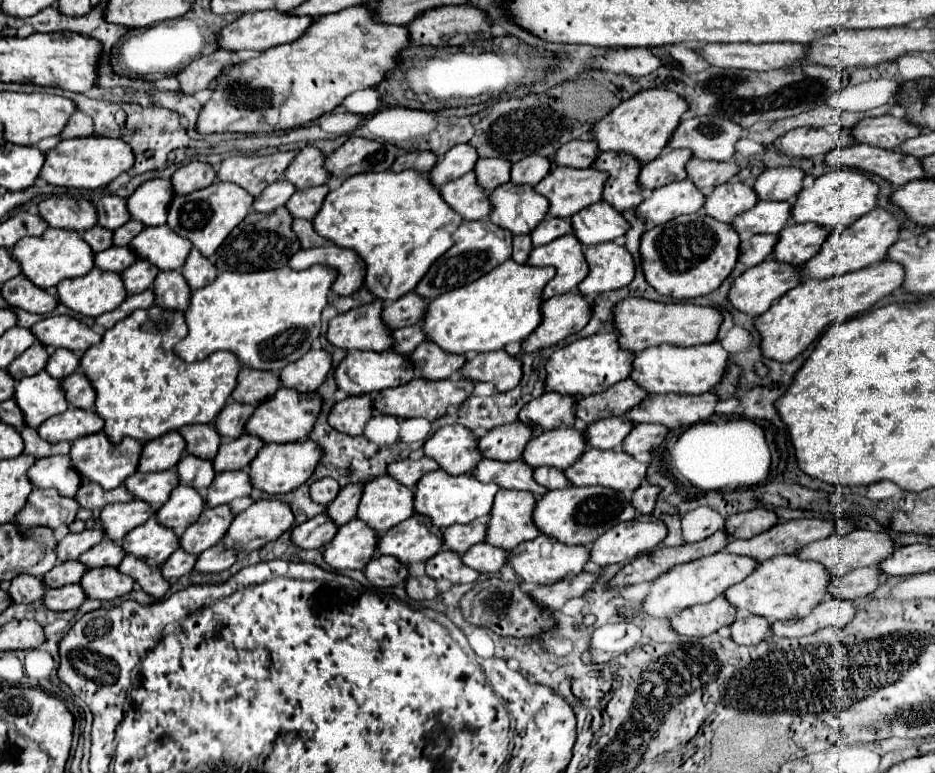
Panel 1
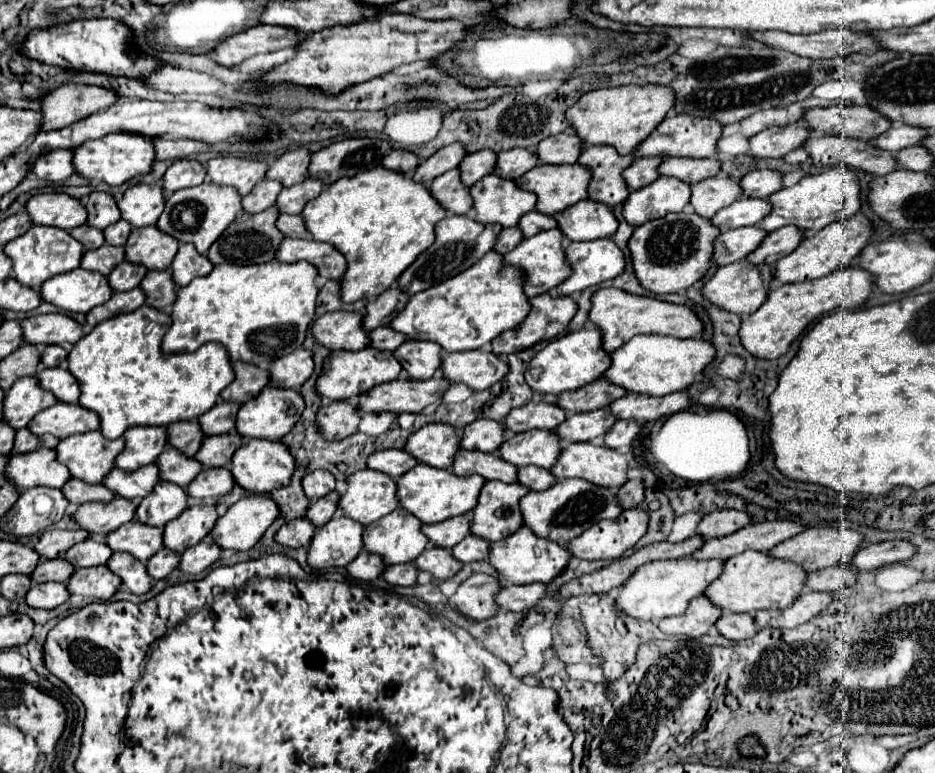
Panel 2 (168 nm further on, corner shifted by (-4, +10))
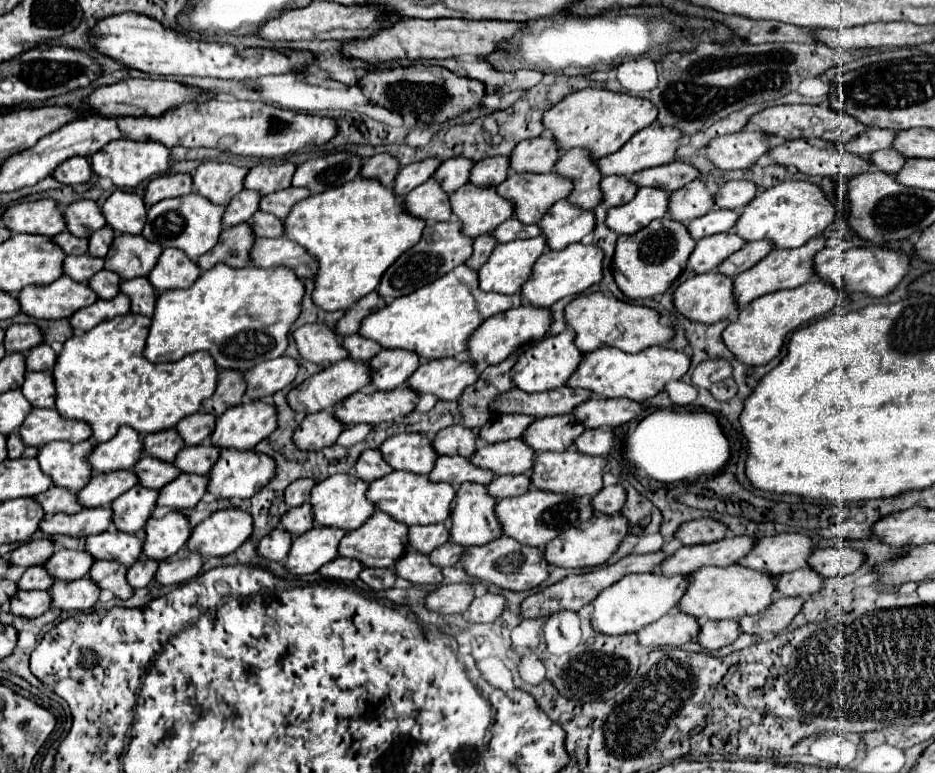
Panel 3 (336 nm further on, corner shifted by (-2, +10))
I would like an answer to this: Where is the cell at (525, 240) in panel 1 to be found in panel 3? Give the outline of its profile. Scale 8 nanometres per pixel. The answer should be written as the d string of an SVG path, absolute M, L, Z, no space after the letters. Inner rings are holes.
M479 235L475 239L475 253L471 255L471 261L467 261L467 265L473 267L473 269L483 267L483 261L489 259L495 245L497 245L497 239L493 235Z

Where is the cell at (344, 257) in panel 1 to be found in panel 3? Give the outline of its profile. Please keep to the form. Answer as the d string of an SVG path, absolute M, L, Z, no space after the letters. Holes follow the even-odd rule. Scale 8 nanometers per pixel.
M287 237L257 239L251 249L251 261L265 269L275 265L291 267L303 279L313 279L317 275L315 257L311 257L301 245L295 245L295 241Z

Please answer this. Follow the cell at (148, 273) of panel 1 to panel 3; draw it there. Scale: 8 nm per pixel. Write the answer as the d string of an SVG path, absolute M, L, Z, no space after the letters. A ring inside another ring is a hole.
M99 271L95 273L95 277L91 277L89 281L91 289L95 289L95 293L101 297L101 299L111 299L119 293L119 285L121 285L121 277L113 271Z

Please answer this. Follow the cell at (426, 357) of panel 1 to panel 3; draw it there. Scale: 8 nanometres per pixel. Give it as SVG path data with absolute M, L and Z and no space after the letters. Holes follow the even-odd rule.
M383 349L377 357L371 359L373 385L381 391L401 387L409 381L409 377L415 373L419 365L421 365L421 359L413 351Z

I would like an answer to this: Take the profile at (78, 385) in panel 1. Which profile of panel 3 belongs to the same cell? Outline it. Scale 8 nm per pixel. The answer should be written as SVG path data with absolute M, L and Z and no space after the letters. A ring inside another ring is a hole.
M29 371L21 391L33 407L55 407L55 383L51 371Z

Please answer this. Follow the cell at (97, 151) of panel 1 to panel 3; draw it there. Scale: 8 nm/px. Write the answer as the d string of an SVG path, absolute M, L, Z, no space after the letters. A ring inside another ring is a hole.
M131 139L111 141L99 153L91 155L91 169L97 177L109 177L117 187L133 189L147 177L161 175L169 169L169 149L155 141L131 141Z

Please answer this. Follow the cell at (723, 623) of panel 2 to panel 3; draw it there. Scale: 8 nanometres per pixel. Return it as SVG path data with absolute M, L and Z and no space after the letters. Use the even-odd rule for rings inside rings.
M707 621L701 625L699 643L705 649L715 651L719 647L733 643L739 635L741 635L739 621Z

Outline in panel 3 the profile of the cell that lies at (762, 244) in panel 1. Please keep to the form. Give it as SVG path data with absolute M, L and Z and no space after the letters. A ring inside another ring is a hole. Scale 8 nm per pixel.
M733 231L699 239L695 245L695 251L691 253L689 267L695 273L715 271L731 253L739 251L743 245L745 245L743 239Z

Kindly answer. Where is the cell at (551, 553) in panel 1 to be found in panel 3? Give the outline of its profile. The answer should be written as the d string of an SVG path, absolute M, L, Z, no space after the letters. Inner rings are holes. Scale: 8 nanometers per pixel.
M503 535L487 545L481 547L467 547L463 557L461 557L461 565L465 567L465 571L471 577L477 579L485 579L501 589L509 589L509 591L527 591L531 587L541 585L547 577L549 577L549 563L543 557L543 551L537 547L527 547L527 545L519 545L519 541Z

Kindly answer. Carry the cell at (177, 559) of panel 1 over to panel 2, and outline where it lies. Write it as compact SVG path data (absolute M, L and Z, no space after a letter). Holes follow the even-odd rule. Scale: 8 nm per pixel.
M159 549L149 561L147 561L147 573L153 579L165 579L173 569L177 569L179 555L171 549Z

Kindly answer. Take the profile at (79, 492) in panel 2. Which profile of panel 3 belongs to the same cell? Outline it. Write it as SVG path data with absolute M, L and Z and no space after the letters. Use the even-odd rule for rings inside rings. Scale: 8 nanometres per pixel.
M51 485L45 495L39 493L35 497L37 501L41 501L45 513L53 515L53 513L79 513L83 509L83 505L77 499L77 493L63 489L59 485Z

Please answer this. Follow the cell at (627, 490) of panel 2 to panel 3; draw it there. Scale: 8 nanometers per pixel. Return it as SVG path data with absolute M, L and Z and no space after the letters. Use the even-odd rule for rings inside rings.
M611 485L611 487L603 487L593 499L591 503L595 505L595 511L605 513L605 515L615 515L623 509L627 501L627 491L621 485Z

